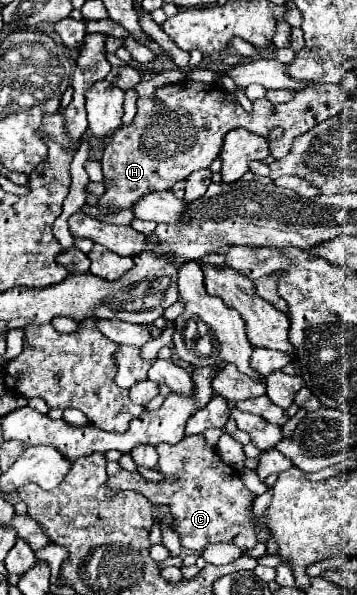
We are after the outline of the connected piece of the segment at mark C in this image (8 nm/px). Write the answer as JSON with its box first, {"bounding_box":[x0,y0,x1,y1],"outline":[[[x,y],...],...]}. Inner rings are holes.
{"bounding_box":[106,434,256,554],"outline":[[[202,434],[184,436],[184,440],[174,446],[158,444],[156,450],[160,458],[154,470],[164,476],[160,482],[146,480],[138,472],[120,470],[116,476],[108,476],[106,488],[112,492],[132,490],[148,498],[154,506],[152,518],[156,524],[162,524],[162,518],[158,518],[158,506],[166,504],[172,514],[170,528],[180,534],[180,544],[194,554],[200,554],[206,544],[218,542],[234,542],[244,552],[256,546],[256,530],[252,526],[254,496],[240,480],[240,474],[218,456],[214,446],[206,444]]]}

